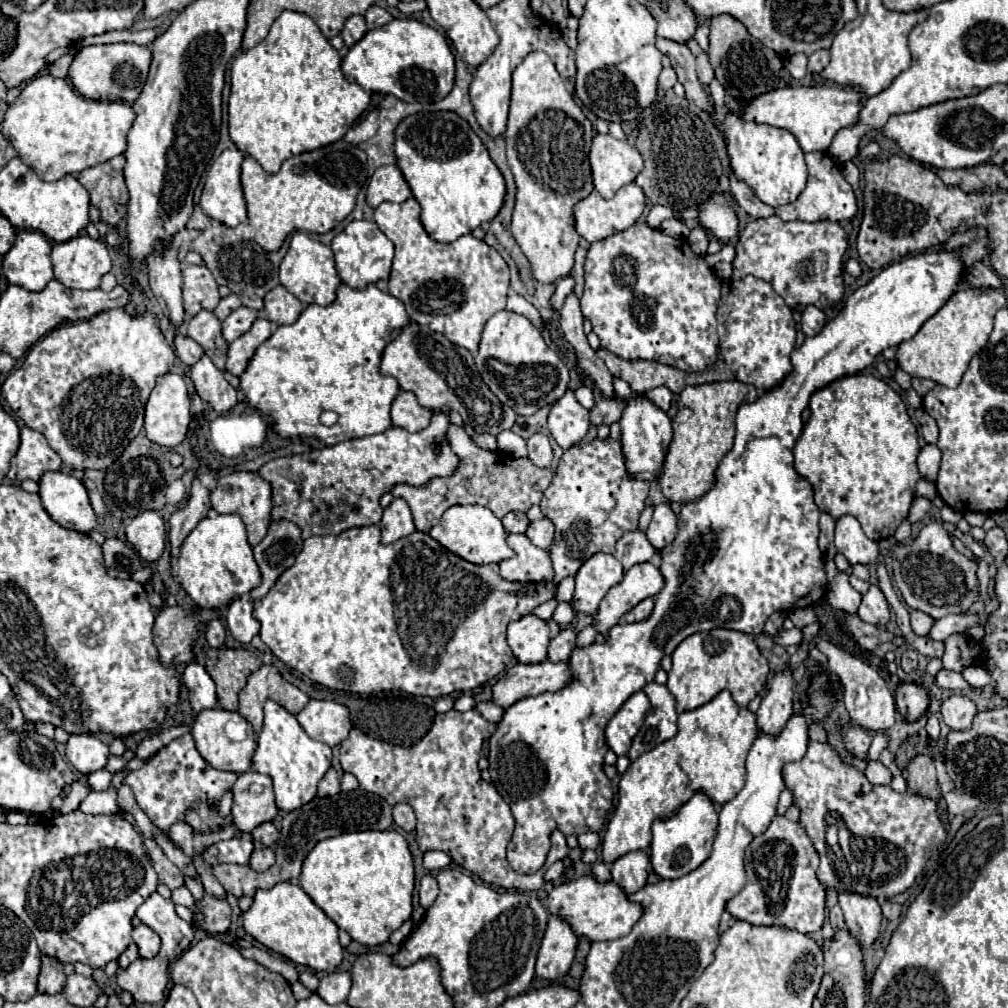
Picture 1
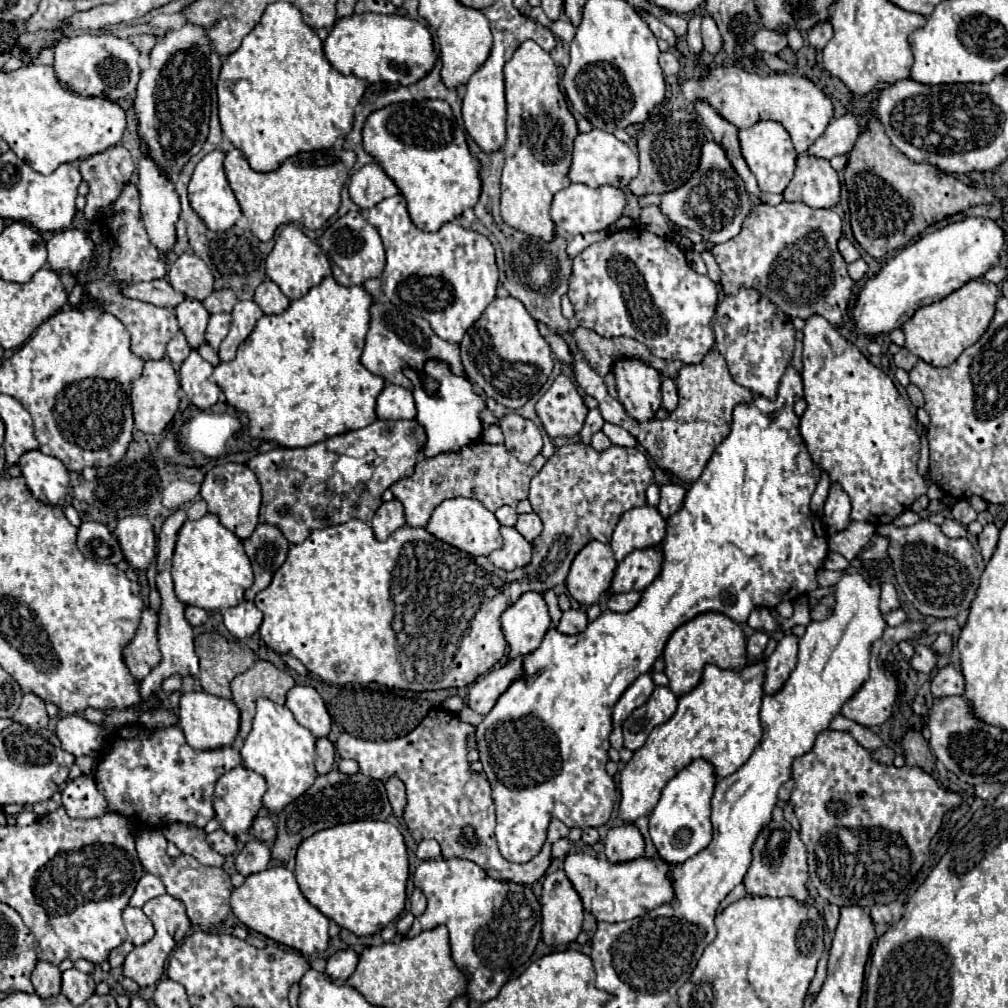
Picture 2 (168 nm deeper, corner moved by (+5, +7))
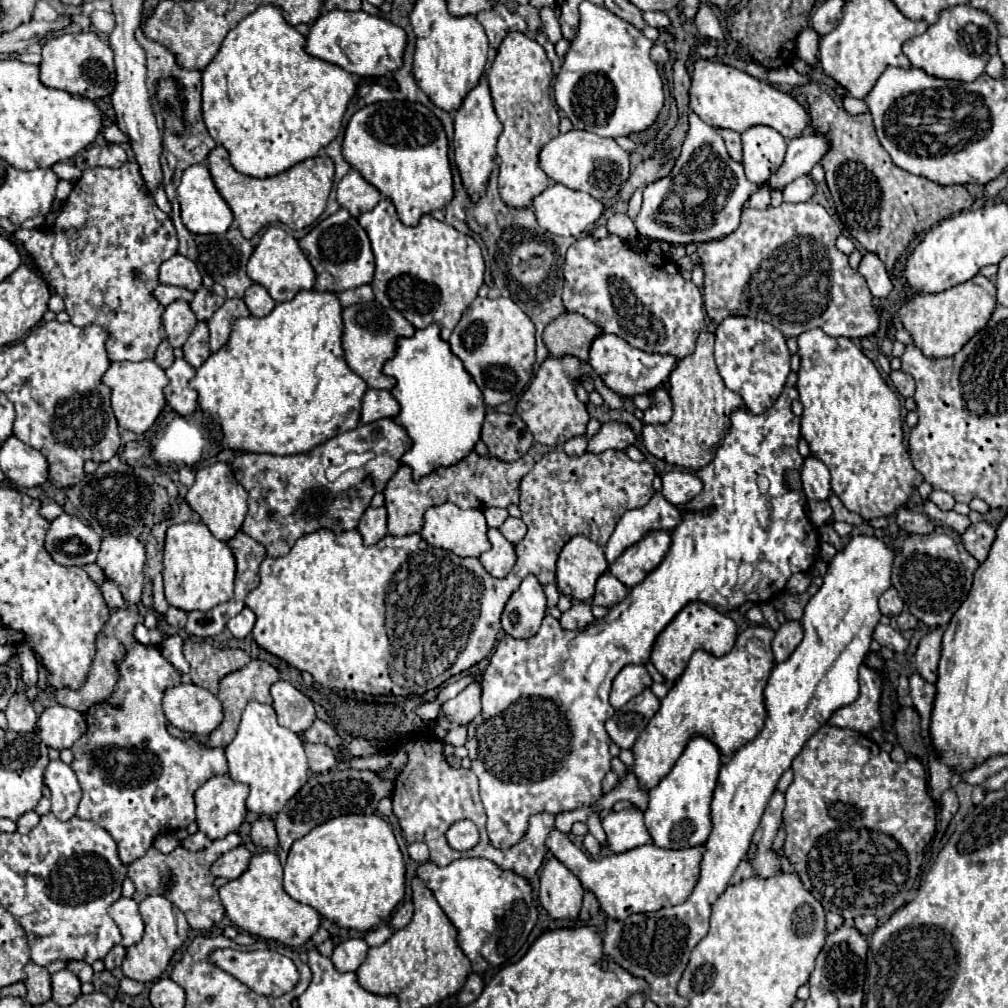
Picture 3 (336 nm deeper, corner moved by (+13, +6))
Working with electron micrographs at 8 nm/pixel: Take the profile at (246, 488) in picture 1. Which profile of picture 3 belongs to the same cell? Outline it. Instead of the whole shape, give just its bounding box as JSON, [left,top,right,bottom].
[186,462,248,542]

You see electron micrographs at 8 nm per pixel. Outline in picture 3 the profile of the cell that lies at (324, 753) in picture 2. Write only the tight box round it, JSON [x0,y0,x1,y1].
[304,718,344,752]

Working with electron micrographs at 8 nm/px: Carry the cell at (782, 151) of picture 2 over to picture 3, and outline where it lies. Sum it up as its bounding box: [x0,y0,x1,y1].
[742,126,786,186]

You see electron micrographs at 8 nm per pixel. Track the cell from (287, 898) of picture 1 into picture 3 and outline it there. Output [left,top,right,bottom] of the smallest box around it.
[220,852,320,948]

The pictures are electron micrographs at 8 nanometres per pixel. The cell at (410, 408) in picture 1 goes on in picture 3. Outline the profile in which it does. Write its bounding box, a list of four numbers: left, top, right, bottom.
[362,388,400,424]

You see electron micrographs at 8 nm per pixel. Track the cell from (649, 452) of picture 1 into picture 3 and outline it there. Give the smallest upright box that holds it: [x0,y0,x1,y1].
[590,334,676,398]

